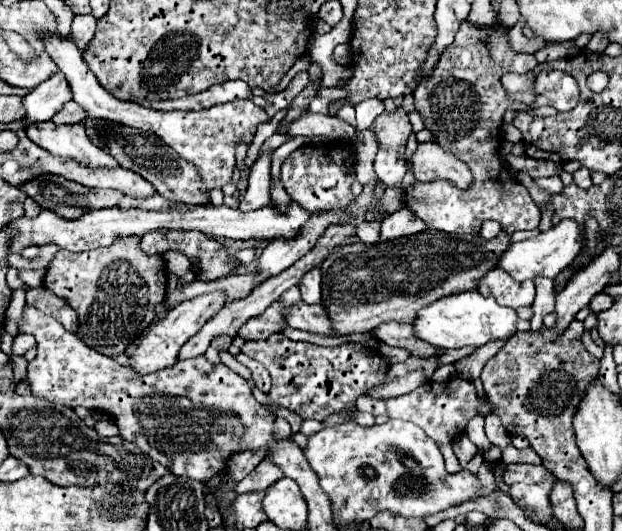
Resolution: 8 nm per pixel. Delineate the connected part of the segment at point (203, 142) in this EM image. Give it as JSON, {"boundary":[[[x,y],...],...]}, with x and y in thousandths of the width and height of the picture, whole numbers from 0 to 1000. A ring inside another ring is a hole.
{"boundary":[[[71,66],[71,85],[80,104],[80,111],[93,122],[93,130],[106,141],[119,190],[132,198],[145,220],[161,220],[161,224],[177,224],[183,232],[196,232],[206,239],[222,239],[228,247],[244,247],[254,254],[270,277],[277,277],[293,299],[312,307],[334,348],[334,360],[344,352],[357,352],[370,345],[376,315],[379,315],[379,273],[383,262],[392,262],[395,269],[405,266],[412,250],[412,235],[431,228],[431,217],[408,198],[399,186],[383,186],[373,194],[357,194],[347,202],[322,205],[322,209],[248,209],[225,202],[222,194],[206,194],[206,190],[190,190],[183,179],[174,179],[141,130],[141,122],[132,111],[132,96],[109,73],[100,73],[93,66]]]}

